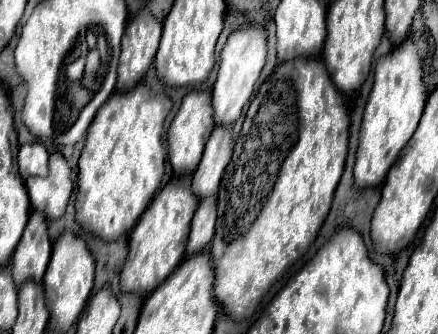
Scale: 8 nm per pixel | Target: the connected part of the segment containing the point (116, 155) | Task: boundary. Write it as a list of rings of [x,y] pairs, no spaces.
[[[139,84],[129,92],[115,92],[99,108],[79,158],[75,218],[81,228],[107,242],[133,230],[163,178],[165,146],[161,132],[169,108],[171,102],[165,96],[153,94],[145,84]]]

